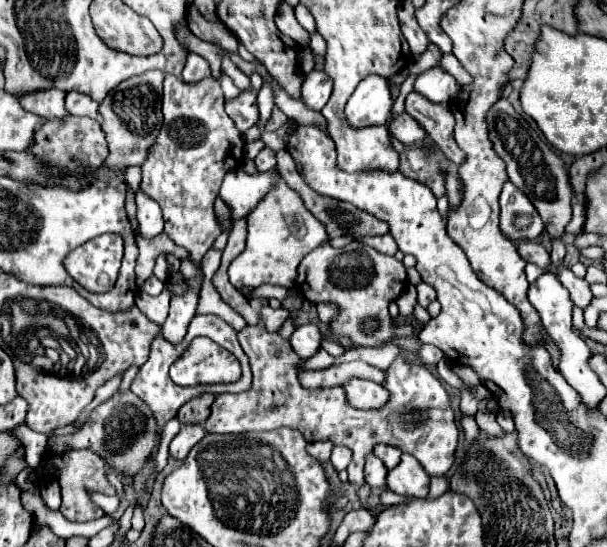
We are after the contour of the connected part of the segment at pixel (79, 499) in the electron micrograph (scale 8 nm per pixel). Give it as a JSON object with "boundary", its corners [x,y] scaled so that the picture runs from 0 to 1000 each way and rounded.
{"boundary":[[[114,823],[114,826],[77,826],[74,837],[68,841],[64,859],[71,863],[74,874],[91,874],[97,892],[100,892],[100,929],[97,936],[114,951],[114,954],[143,954],[143,951],[160,951],[173,943],[170,929],[163,929],[150,914],[150,899],[166,899],[176,907],[189,907],[189,892],[176,881],[173,874],[173,845],[163,830],[153,823]]]}

